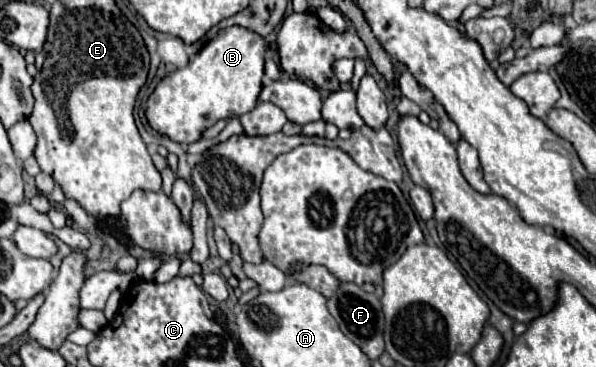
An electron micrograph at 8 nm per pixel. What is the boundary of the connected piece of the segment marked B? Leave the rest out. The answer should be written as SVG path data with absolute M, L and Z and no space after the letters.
M231 26L217 34L215 40L207 42L207 46L181 70L167 74L155 88L155 92L147 100L147 120L151 128L169 136L179 144L191 144L201 138L201 134L219 120L241 116L251 112L257 106L259 90L263 88L263 64L265 64L267 42L257 32L251 32L243 26Z

